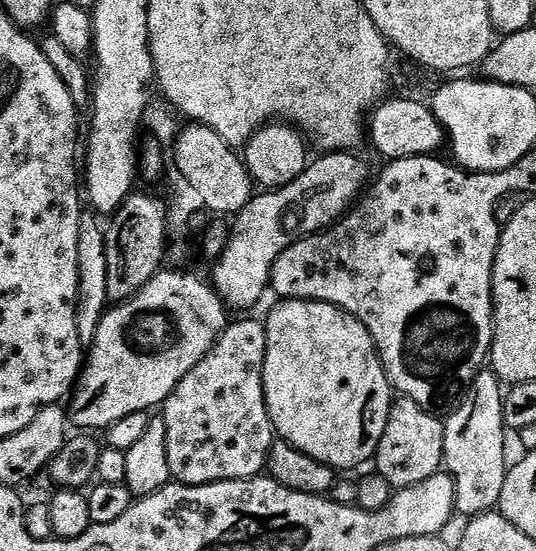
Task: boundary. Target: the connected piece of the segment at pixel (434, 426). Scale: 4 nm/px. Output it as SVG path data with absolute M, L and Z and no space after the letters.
M399 397L388 412L388 424L384 424L384 436L376 455L376 473L384 476L395 490L403 490L443 469L445 421L437 413L422 410L415 402Z

